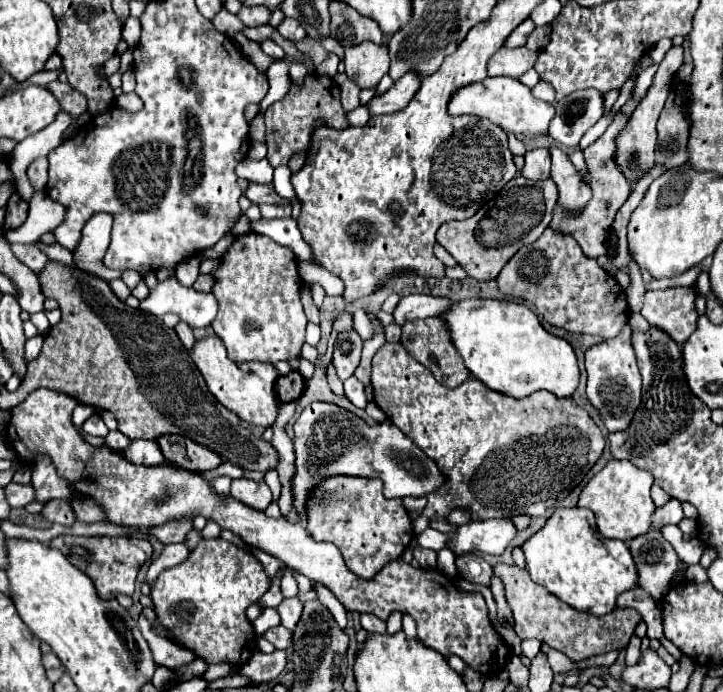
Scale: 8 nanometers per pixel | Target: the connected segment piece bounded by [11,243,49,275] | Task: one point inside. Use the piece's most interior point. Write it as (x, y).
(30, 255)

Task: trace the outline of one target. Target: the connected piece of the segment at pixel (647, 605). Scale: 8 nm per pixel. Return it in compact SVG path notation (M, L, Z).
M635 587L631 591L625 591L617 597L617 607L633 607L637 609L643 621L647 625L647 637L657 639L667 649L672 656L679 660L684 655L673 643L667 640L663 633L661 619L661 603L655 601L647 591L641 587Z

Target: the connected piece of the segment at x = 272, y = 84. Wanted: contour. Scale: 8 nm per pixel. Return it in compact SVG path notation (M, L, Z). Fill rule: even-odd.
M283 57L279 61L275 61L267 71L265 71L265 77L269 81L269 93L267 97L259 103L261 105L261 113L273 105L275 101L283 99L289 89L291 89L291 77L289 77L289 63L299 63L297 57Z

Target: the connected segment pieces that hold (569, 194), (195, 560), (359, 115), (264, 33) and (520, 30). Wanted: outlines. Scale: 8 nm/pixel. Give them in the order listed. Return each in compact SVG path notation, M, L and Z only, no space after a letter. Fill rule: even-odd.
M555 145L549 147L551 153L551 179L557 185L559 191L559 205L563 205L567 211L577 211L591 199L591 189L585 185L579 177L579 171L573 167L569 157Z
M221 537L201 539L183 563L165 569L151 585L151 599L155 605L155 613L157 613L157 625L161 625L167 631L169 639L193 651L195 657L203 659L205 663L211 665L211 663L227 661L235 667L241 667L249 661L249 657L253 655L257 647L255 643L257 633L251 621L247 619L245 611L251 603L263 597L269 585L271 585L271 579L265 575L263 565L249 551L243 551L235 543L229 543Z
M357 107L355 111L351 111L351 113L347 113L347 119L349 119L349 123L351 125L367 125L367 121L369 121L369 107Z
M267 24L259 27L246 27L243 32L250 40L261 43L265 39L268 39L269 35L275 31L277 31L277 28Z
M527 19L527 21L523 21L509 37L507 37L507 41L505 41L505 47L509 47L509 49L515 49L515 47L523 47L525 43L527 43L527 37L531 35L531 31L535 29L535 25L533 25L533 21L531 19Z

